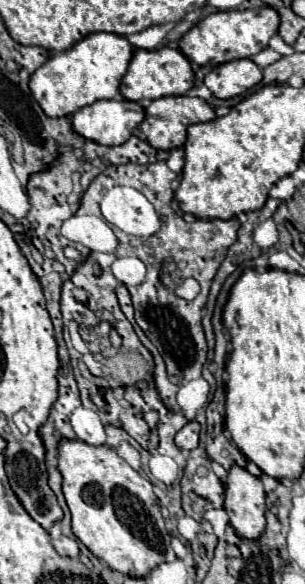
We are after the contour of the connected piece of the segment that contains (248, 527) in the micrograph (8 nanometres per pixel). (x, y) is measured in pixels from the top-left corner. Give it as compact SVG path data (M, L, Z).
M234 463L228 471L226 485L224 485L224 509L230 517L230 525L236 529L238 535L248 537L248 539L258 539L266 525L266 519L264 519L266 493L264 493L264 485L262 485L260 477L250 475L244 467Z

